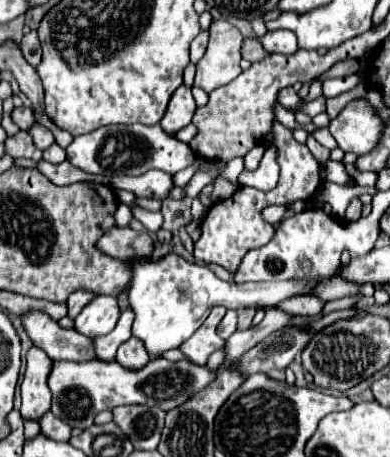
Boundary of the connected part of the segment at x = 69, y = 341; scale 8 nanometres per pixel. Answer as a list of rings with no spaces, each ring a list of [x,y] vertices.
[[[30,310],[24,312],[22,324],[34,346],[42,348],[52,360],[72,360],[72,362],[82,362],[82,360],[92,360],[94,348],[92,342],[72,330],[62,328],[56,320],[50,320],[50,316],[42,310]]]

